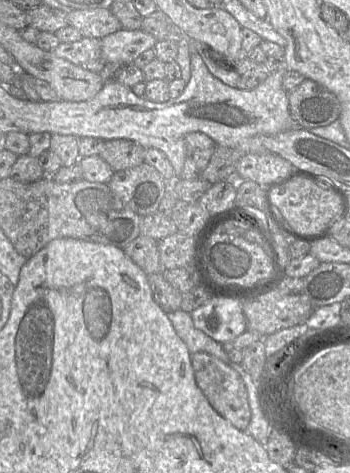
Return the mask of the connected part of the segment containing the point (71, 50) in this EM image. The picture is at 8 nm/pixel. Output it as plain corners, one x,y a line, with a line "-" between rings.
83,37
76,42
60,43
52,52
62,59
97,73
106,65
101,56
99,38

